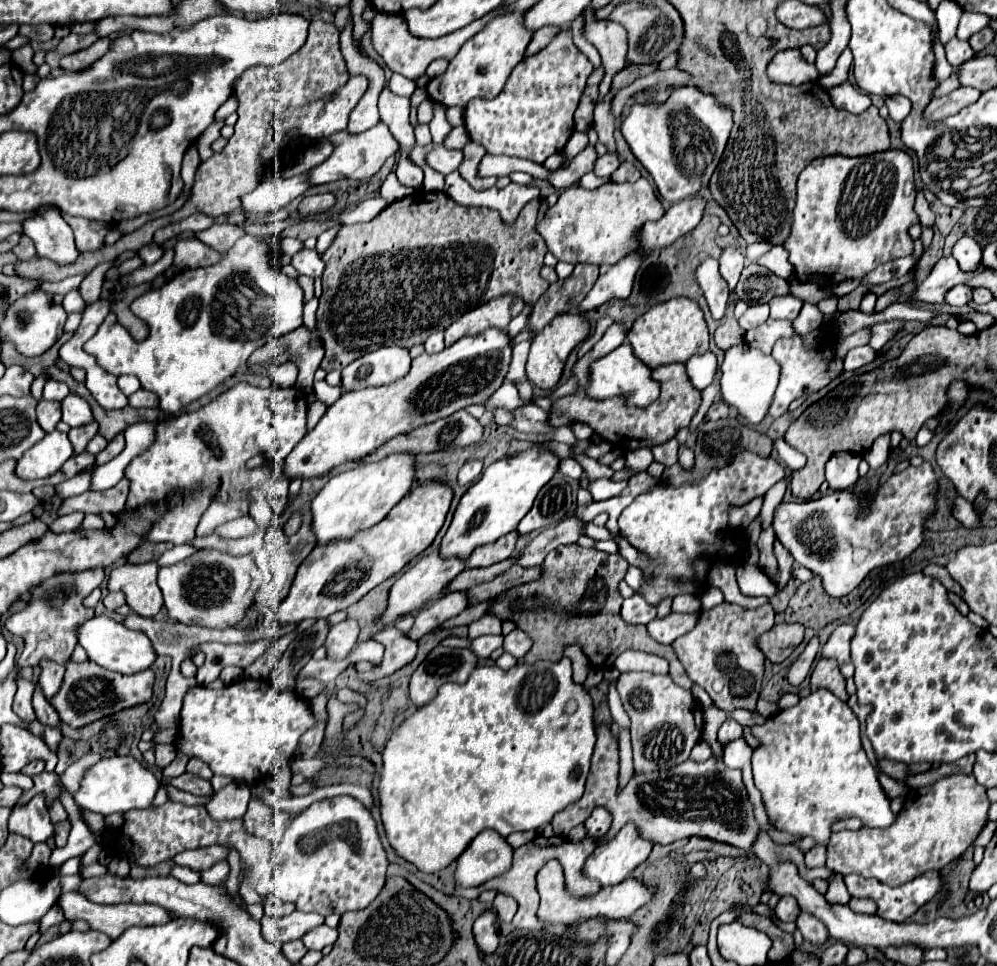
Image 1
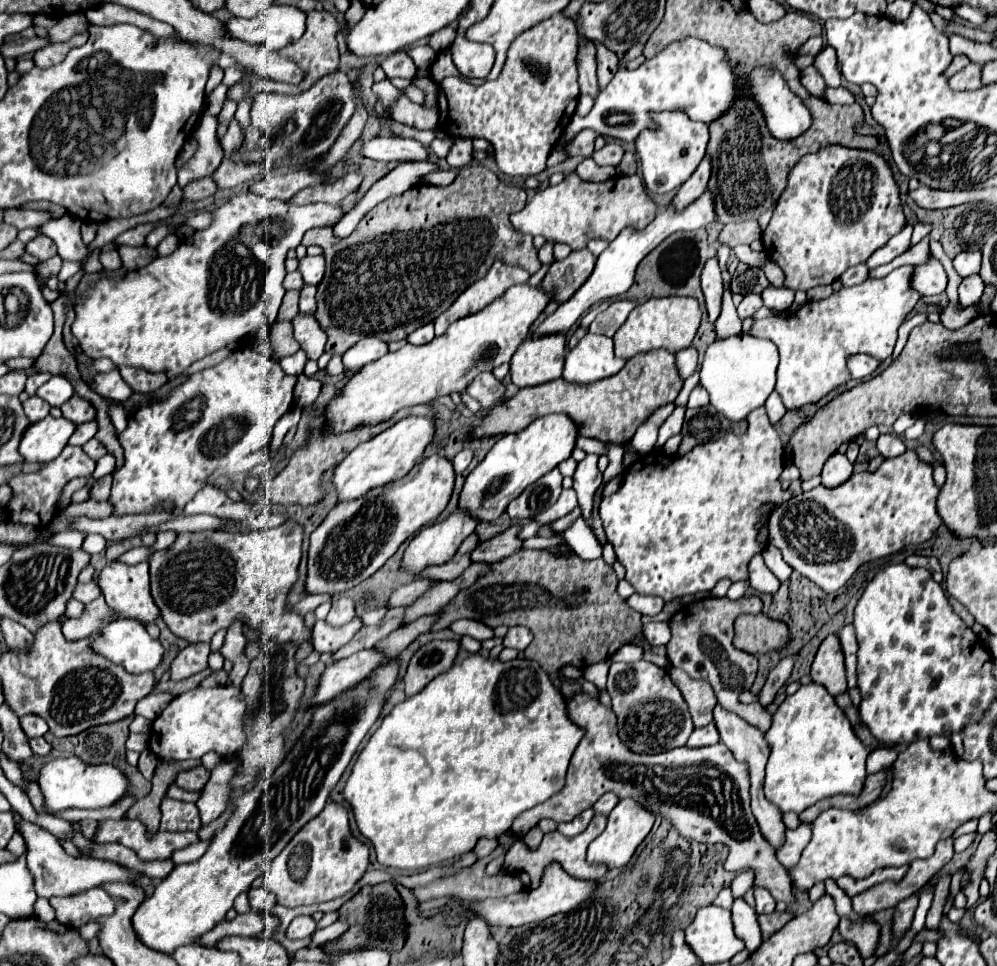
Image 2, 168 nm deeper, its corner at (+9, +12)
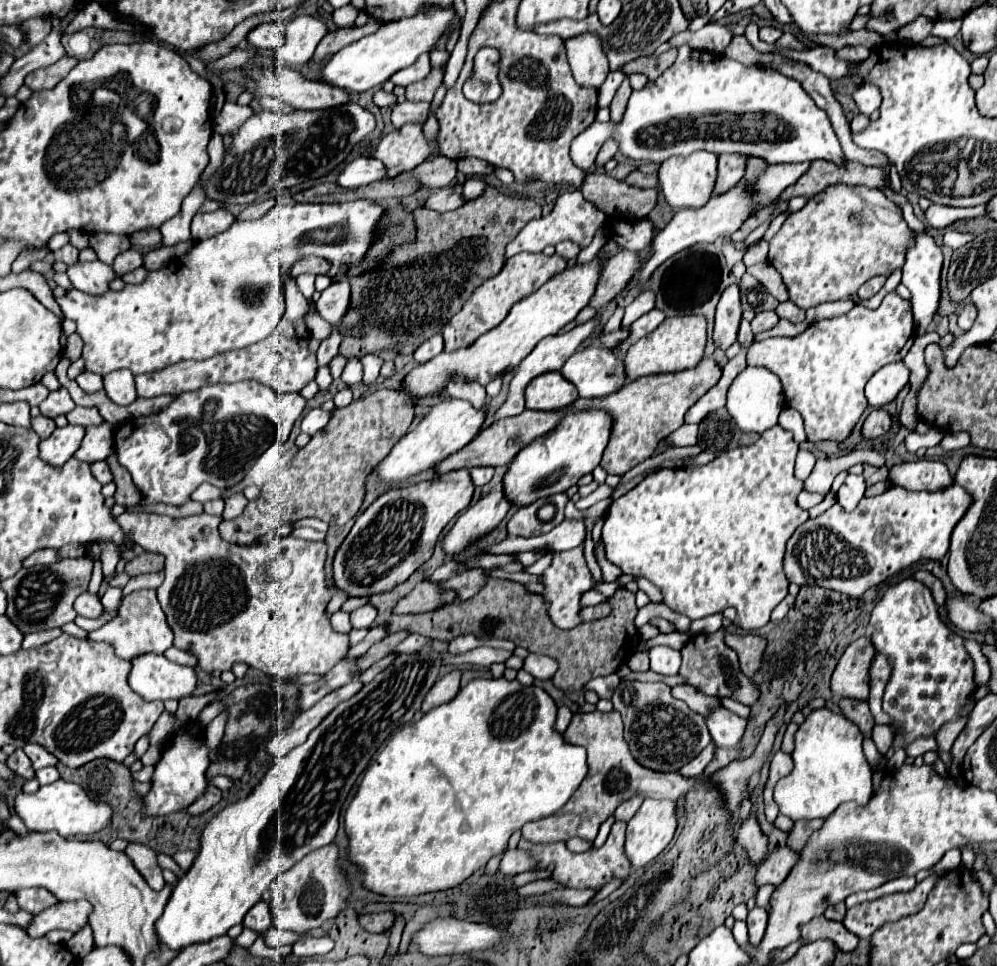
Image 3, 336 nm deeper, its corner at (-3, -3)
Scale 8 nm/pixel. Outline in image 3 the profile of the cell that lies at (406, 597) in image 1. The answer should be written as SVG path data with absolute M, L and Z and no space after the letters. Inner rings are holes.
M498 483L476 505L466 509L452 531L444 537L446 555L462 553L474 539L492 531L508 513L512 503L504 497L504 485Z

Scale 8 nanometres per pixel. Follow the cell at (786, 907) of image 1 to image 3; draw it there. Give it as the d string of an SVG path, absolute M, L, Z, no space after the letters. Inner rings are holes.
M754 907L748 913L746 923L748 923L748 943L750 945L760 943L760 939L764 937L764 931L766 931L766 923L768 923L768 911L762 907Z

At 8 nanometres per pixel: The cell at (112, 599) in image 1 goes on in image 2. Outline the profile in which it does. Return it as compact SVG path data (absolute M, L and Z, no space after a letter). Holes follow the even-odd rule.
M94 580L88 582L88 584L78 584L76 590L74 590L74 598L80 600L80 602L84 602L84 604L96 600L96 596L100 596L100 594L102 594L102 592L100 592L100 586L98 586L98 582L94 582Z

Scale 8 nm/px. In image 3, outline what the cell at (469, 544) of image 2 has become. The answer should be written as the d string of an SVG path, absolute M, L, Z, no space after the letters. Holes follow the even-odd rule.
M420 581L406 597L402 597L396 607L394 613L396 615L408 615L408 613L426 613L432 611L440 605L440 601L452 601L454 593L440 593L436 583L428 583L428 581Z

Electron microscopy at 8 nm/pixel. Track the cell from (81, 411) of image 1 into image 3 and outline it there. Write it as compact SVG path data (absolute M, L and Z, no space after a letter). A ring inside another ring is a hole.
M62 387L60 391L52 391L38 407L40 407L40 413L42 413L44 417L54 419L54 417L58 417L58 415L66 415L66 413L72 411L76 405L74 405L70 393Z

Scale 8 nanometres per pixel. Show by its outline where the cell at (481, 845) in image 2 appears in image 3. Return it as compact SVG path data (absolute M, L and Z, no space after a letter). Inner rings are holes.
M508 849L500 863L500 871L510 877L532 871L534 867L536 867L536 861L532 859L532 855L528 851L520 851L520 849Z

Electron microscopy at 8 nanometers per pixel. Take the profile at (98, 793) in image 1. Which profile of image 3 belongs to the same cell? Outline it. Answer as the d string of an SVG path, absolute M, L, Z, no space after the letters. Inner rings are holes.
M62 779L50 785L42 785L36 793L16 795L14 811L30 831L56 831L62 837L92 835L106 827L112 817L112 809L108 805L88 799L82 787L78 787L76 783L66 783Z

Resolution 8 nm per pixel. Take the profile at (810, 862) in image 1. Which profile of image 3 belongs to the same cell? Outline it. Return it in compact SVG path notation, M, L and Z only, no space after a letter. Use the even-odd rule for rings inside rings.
M782 847L782 849L770 853L758 865L756 877L754 877L754 885L756 887L762 887L762 885L774 885L774 887L778 887L786 879L788 871L794 867L796 859L798 859L798 853L792 851L792 849L788 849L788 847Z

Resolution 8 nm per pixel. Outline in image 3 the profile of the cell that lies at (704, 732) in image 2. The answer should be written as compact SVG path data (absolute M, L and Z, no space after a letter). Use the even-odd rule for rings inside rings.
M710 743L696 759L692 759L690 763L686 763L678 773L684 775L684 777L698 777L704 771L704 767L710 763L712 757L714 757L714 745Z

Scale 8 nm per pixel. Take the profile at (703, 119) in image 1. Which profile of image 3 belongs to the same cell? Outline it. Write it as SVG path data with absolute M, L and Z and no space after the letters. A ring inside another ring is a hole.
M696 151L688 157L666 159L660 165L658 173L660 173L660 191L662 191L664 199L670 203L670 207L674 207L674 209L704 207L708 203L708 199L712 197L712 191L716 185L716 163L718 163L718 157L708 151Z

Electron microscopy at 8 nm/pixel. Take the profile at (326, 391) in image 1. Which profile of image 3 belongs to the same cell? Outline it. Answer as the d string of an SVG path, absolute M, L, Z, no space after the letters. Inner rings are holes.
M328 365L318 367L318 373L316 373L316 383L318 383L318 387L320 387L322 391L330 387L330 383L332 383L332 375L330 375L330 367L328 367Z

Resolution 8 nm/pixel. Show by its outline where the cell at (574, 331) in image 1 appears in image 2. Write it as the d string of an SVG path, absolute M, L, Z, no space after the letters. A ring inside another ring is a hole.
M530 336L510 360L512 382L520 388L538 386L562 376L566 336Z

